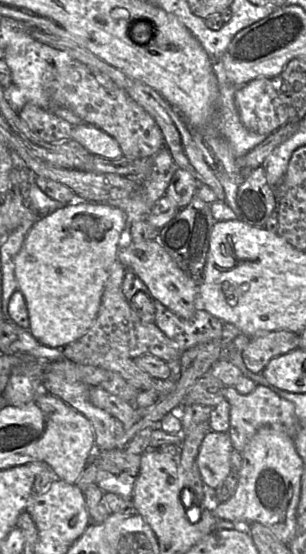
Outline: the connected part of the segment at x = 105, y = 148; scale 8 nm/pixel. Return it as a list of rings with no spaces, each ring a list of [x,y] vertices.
[[[82,122],[73,126],[70,138],[80,143],[94,156],[108,159],[123,156],[118,142],[94,125]]]

